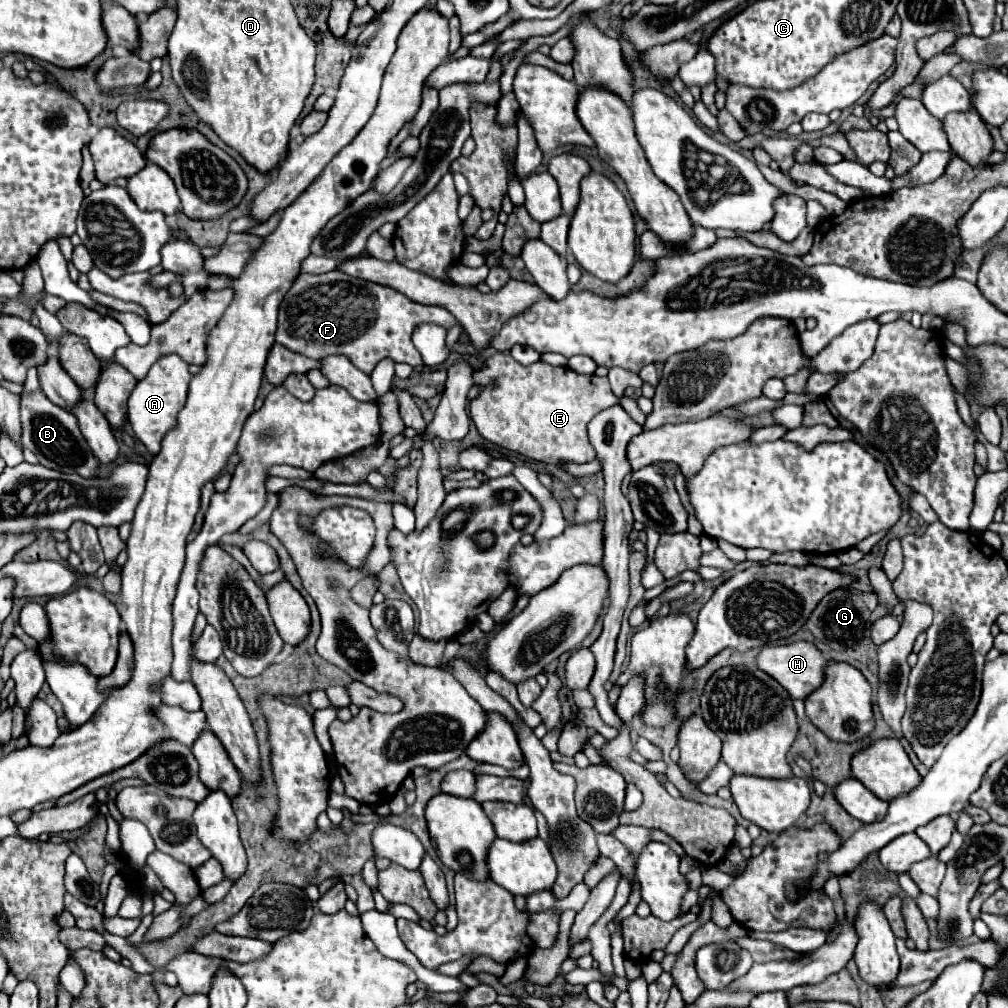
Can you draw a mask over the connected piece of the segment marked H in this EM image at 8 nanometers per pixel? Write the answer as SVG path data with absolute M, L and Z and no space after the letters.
M791 642L791 644L777 644L765 646L757 656L757 666L763 672L769 672L793 698L807 698L825 682L825 668L829 660L813 642Z

